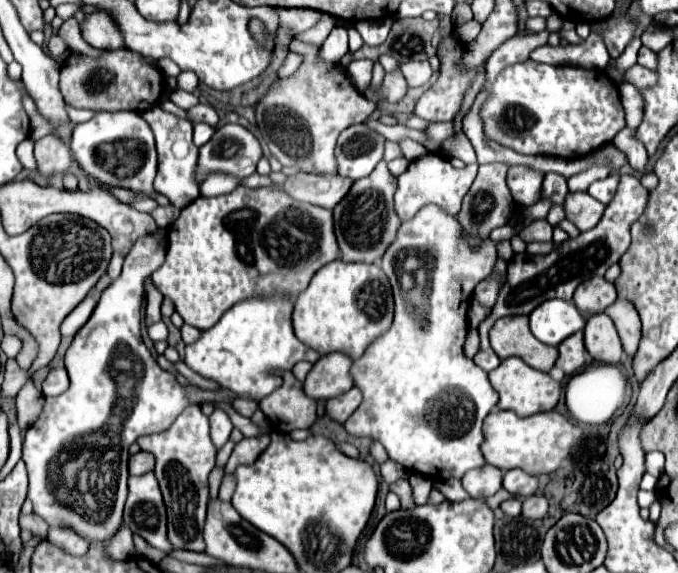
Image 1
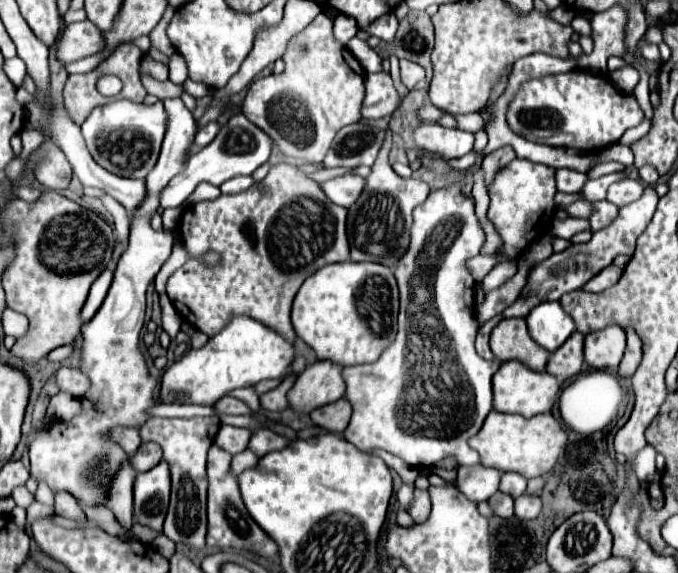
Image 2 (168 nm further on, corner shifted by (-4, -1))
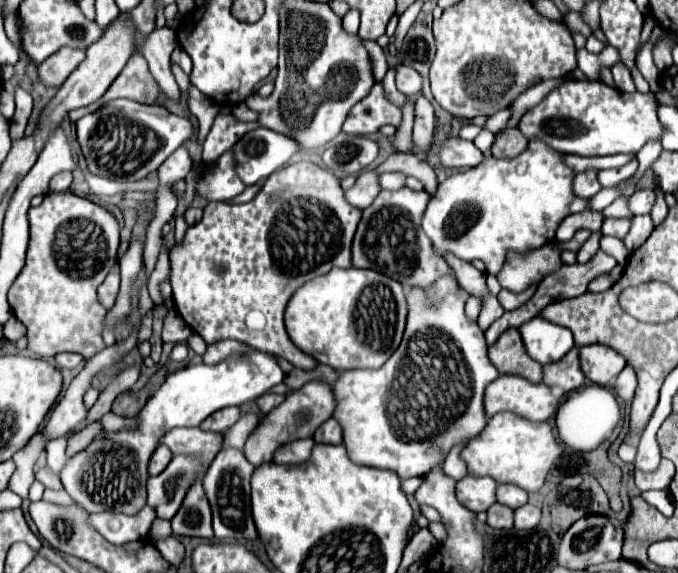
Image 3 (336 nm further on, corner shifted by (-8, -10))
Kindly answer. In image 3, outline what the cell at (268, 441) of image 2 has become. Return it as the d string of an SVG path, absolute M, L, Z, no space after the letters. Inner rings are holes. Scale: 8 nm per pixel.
M299 439L299 441L293 441L293 443L287 443L283 447L277 449L275 453L275 463L281 463L281 465L299 465L299 463L305 463L311 455L311 449L313 449L313 439Z

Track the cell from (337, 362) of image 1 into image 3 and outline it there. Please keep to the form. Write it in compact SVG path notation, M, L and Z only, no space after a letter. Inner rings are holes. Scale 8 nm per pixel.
M311 381L311 383L303 385L301 389L289 393L285 397L285 401L279 407L275 407L271 413L267 413L263 417L261 425L257 425L255 431L247 437L245 447L243 447L247 461L251 461L255 467L259 467L261 463L273 461L273 453L277 451L277 447L297 441L297 439L313 437L315 429L333 415L333 409L335 409L335 397L327 383Z

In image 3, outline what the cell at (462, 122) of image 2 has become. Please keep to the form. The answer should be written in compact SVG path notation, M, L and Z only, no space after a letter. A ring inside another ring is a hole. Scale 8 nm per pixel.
M503 109L503 111L489 117L489 121L485 123L485 129L489 129L491 133L497 133L509 123L509 119L511 119L511 109Z

